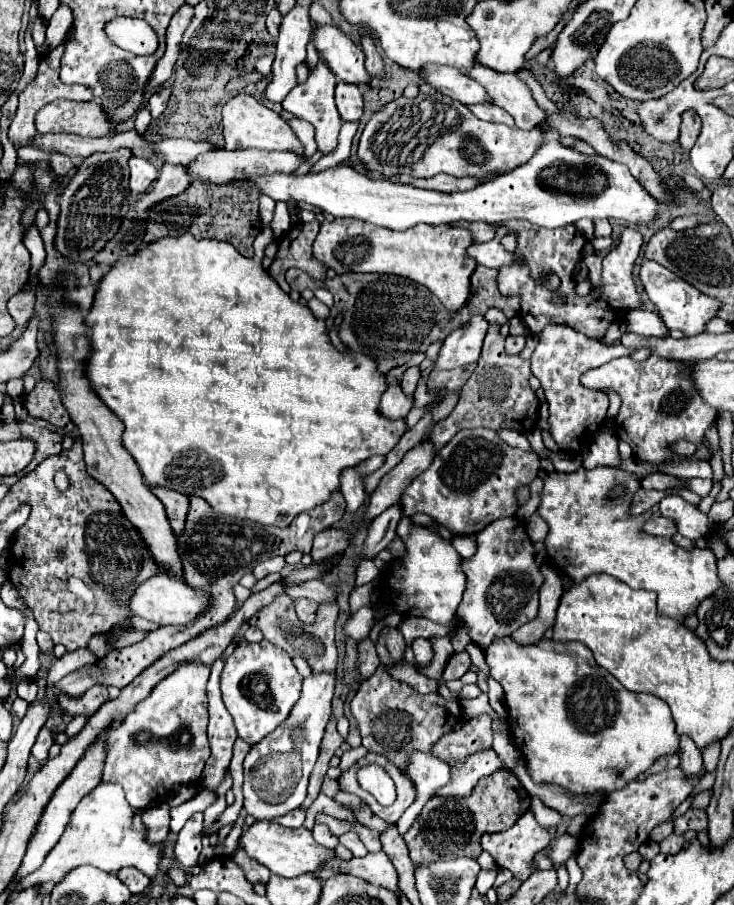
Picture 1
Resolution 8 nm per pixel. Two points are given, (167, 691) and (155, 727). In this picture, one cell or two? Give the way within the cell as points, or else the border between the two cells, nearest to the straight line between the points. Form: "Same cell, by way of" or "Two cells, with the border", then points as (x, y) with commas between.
Same cell, by way of (159, 731)

